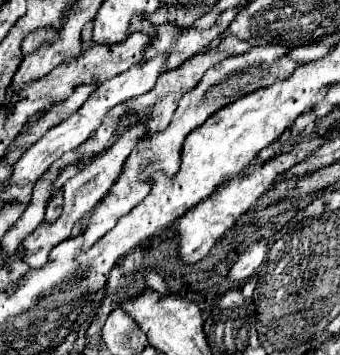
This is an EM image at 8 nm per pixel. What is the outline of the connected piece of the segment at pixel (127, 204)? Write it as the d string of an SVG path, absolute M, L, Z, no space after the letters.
M257 46L251 48L251 52L245 52L241 56L235 58L227 58L219 64L215 64L213 68L209 68L205 72L205 76L201 78L201 82L189 90L181 100L179 106L171 118L171 124L163 130L157 130L149 136L145 136L143 140L139 140L139 144L133 148L133 152L129 154L123 172L119 174L117 182L111 186L109 194L105 198L99 200L99 204L91 210L91 214L85 218L85 226L83 226L83 252L89 250L101 236L105 236L107 230L113 228L113 224L129 214L151 190L151 180L155 176L155 172L165 172L165 176L175 176L181 164L181 146L187 138L187 134L201 126L209 116L213 116L219 108L239 100L241 96L255 92L259 88L265 88L269 84L273 84L277 78L285 78L293 72L293 68L299 66L299 62L289 60L287 54L287 46Z

